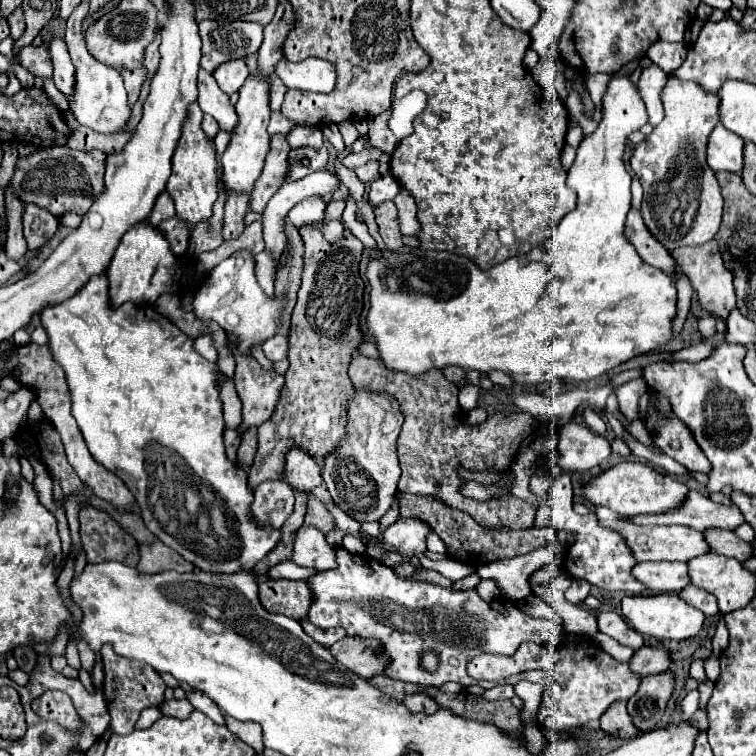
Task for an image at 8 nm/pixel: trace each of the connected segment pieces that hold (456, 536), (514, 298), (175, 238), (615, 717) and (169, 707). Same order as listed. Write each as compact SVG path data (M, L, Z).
M403 493L401 501L403 501L403 517L417 517L417 519L429 523L431 529L445 541L447 555L451 559L455 559L455 561L461 561L461 563L473 565L473 567L479 567L479 565L491 563L491 561L499 561L499 559L505 559L505 557L527 555L533 549L537 549L541 545L547 545L555 537L555 533L557 533L553 527L545 527L545 529L533 527L533 529L525 529L525 531L483 529L467 513L449 507L443 501L437 501L435 497L423 497L423 495Z
M625 75L615 77L609 83L607 93L603 95L603 121L599 123L599 129L581 141L581 145L577 149L577 157L567 171L567 185L577 191L577 207L575 207L575 211L571 211L569 215L563 217L555 235L547 243L543 243L527 253L515 255L515 257L507 259L505 263L491 267L489 271L481 271L467 257L457 257L457 255L443 253L443 251L421 251L421 249L415 249L415 253L411 253L411 251L405 251L405 253L387 251L379 259L373 259L367 267L367 277L371 283L371 309L367 315L367 325L369 325L371 335L375 337L375 343L379 347L383 363L389 369L405 371L409 375L421 375L433 367L443 369L445 365L459 365L463 369L475 369L481 373L489 373L491 369L497 369L497 371L503 371L511 377L521 379L521 381L517 381L521 385L539 385L539 383L547 383L547 381L557 379L557 377L567 377L573 381L589 381L589 379L601 377L605 371L609 371L609 369L637 357L637 355L657 353L659 349L663 349L663 345L673 339L673 319L677 315L675 281L671 275L663 273L661 269L645 265L641 261L641 257L637 255L637 251L633 249L633 245L623 235L625 217L627 217L627 211L631 207L631 175L623 167L623 149L625 149L627 135L637 131L645 123L647 123L647 113L645 113L645 105L639 97L637 87Z
M177 217L169 219L169 221L161 221L161 225L157 225L159 231L165 235L165 239L171 245L171 253L173 255L183 255L187 251L189 245L189 229L187 223L181 223Z
M615 701L603 713L601 729L605 733L609 733L611 737L619 737L619 739L633 739L639 733L639 729L633 725L633 721L625 709L625 701Z
M171 699L171 701L163 701L159 705L159 711L163 715L169 715L169 717L179 717L179 719L185 719L189 717L189 713L193 711L193 705L187 701L187 699Z

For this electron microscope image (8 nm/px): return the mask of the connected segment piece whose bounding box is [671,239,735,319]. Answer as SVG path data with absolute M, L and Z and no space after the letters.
M707 241L705 245L693 245L693 247L681 247L675 249L671 253L675 257L675 261L679 263L681 271L689 277L695 293L697 293L697 301L699 305L709 311L711 315L719 317L719 319L727 319L729 311L735 309L735 289L733 289L733 273L725 267L723 257L717 249L717 241Z

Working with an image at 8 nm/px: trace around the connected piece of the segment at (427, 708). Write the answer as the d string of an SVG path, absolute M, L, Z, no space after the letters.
M417 691L417 693L411 693L405 697L403 701L405 705L409 705L409 709L413 713L435 713L439 709L439 705L429 697L429 693L425 691Z

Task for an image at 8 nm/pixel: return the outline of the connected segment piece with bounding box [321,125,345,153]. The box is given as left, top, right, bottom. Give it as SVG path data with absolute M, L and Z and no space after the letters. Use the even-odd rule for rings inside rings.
M327 125L327 127L323 127L321 129L323 131L323 135L325 135L325 139L341 153L343 149L345 149L345 145L343 145L343 139L341 139L341 133L339 133L339 129L337 129L337 125Z

